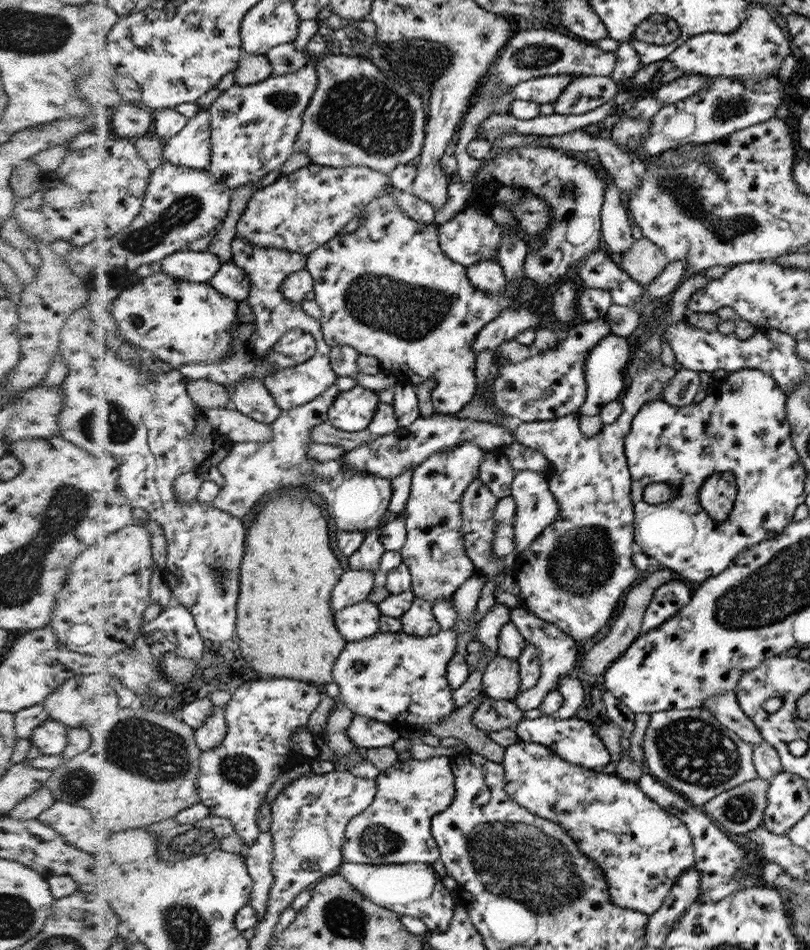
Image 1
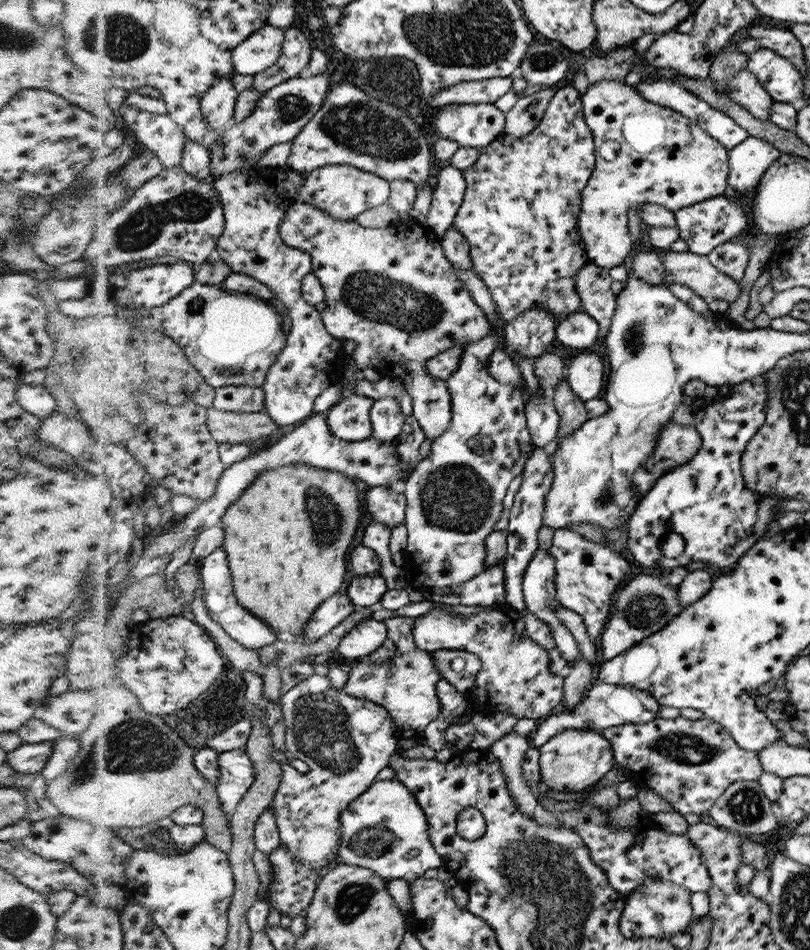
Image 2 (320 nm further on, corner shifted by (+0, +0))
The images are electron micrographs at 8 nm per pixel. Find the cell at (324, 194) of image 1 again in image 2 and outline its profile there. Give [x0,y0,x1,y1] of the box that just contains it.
[299,164,390,220]

